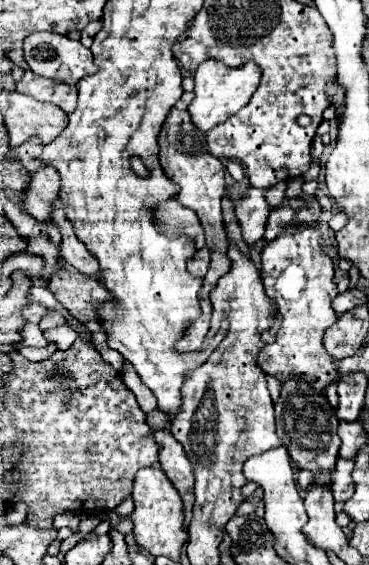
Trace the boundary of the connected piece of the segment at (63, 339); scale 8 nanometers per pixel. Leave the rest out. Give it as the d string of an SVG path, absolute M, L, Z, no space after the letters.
M63 324L63 326L57 326L53 330L47 330L45 336L47 336L49 342L55 342L59 350L69 348L75 342L75 338L77 338L77 334L73 332L73 328L69 324Z

